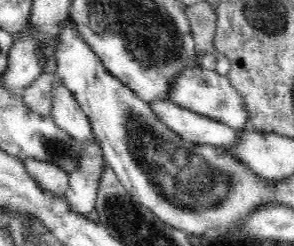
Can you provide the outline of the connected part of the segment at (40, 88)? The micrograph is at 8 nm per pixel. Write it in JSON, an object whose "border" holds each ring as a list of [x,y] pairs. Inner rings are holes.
{"border":[[[43,73],[33,81],[31,86],[21,93],[23,103],[25,103],[27,109],[37,113],[37,115],[41,115],[41,117],[51,115],[54,90],[56,88],[55,79],[55,73]]]}

